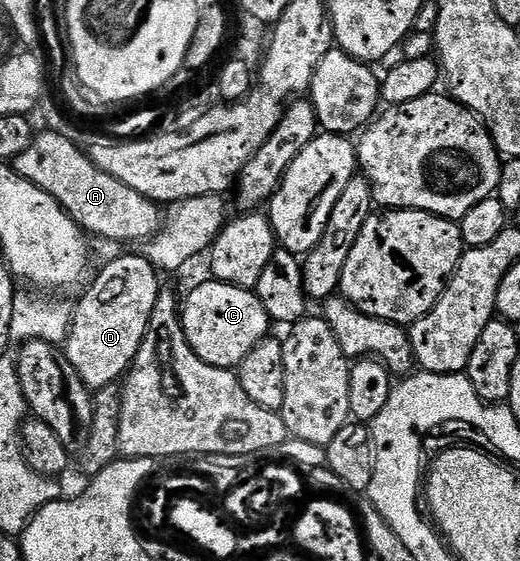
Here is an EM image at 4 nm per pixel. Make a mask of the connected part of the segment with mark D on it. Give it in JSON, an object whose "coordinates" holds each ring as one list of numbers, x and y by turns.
{"coordinates":[[130,253,127,257,119,255,107,260,105,264,106,266,99,271,98,278,96,273,89,282,90,290,79,299,78,306,73,306,70,333,64,342,65,355,72,367,76,367,76,375,80,375,80,379,92,391,108,387,114,382,121,382,125,378,140,351,142,340,146,338,148,323,152,319,152,311,156,307,156,299,160,292,160,273,154,268,153,260,149,256,137,257,136,254]]}

